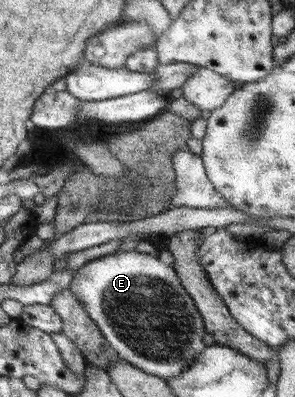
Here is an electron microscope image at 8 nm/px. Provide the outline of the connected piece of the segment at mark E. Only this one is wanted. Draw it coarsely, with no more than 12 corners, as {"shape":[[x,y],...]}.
{"shape":[[134,250],[68,287],[118,356],[166,381],[207,347],[176,270]]}

